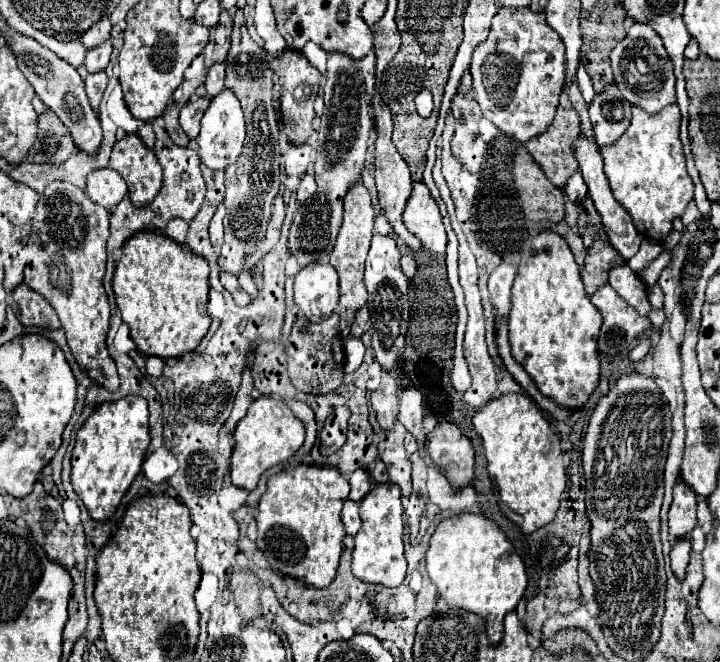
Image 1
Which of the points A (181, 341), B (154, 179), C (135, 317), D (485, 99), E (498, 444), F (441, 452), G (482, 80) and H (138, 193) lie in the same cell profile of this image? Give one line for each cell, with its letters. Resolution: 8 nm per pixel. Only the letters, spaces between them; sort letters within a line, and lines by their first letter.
A C
B H
D G
E
F

